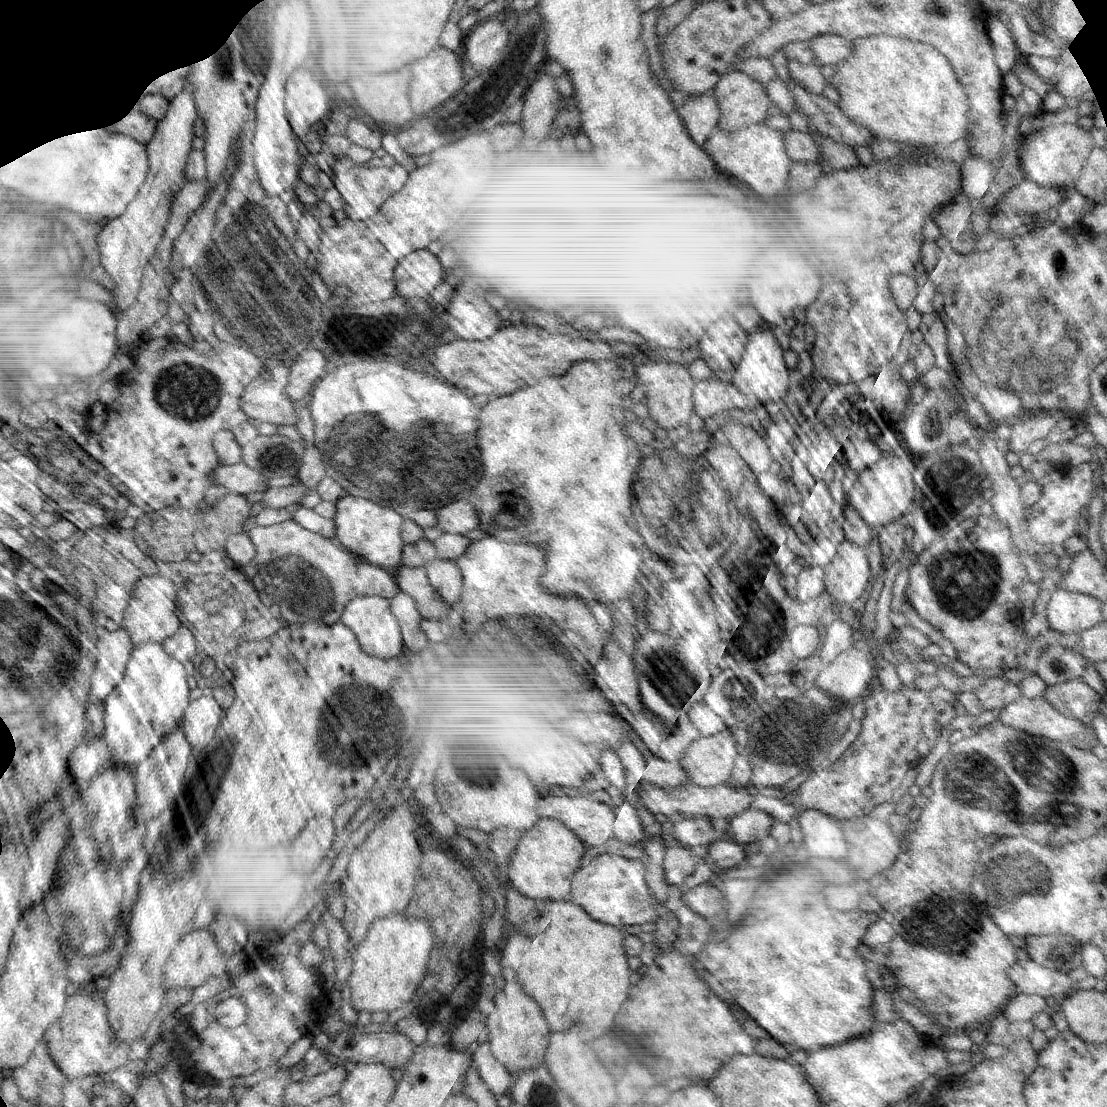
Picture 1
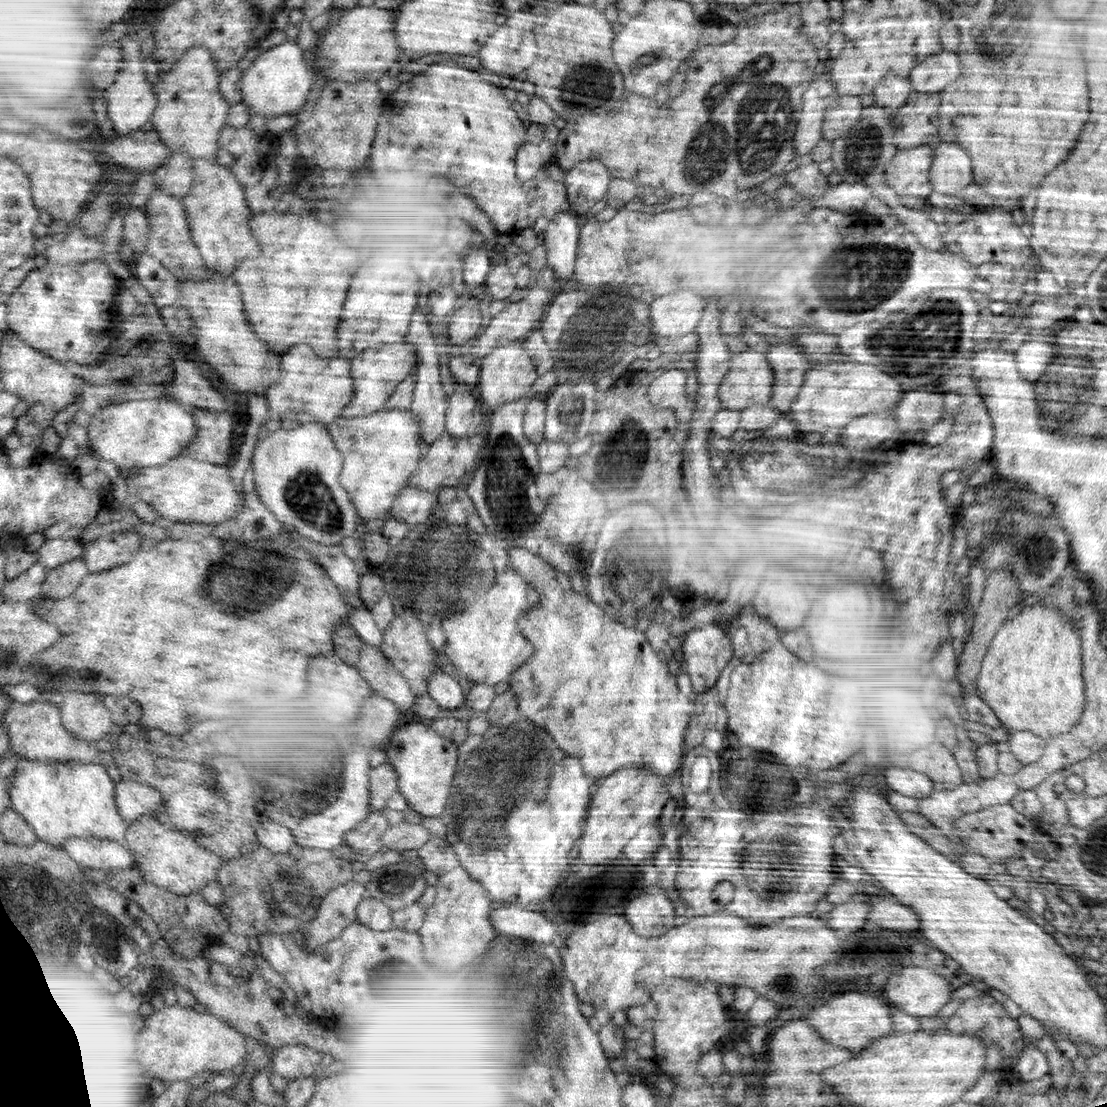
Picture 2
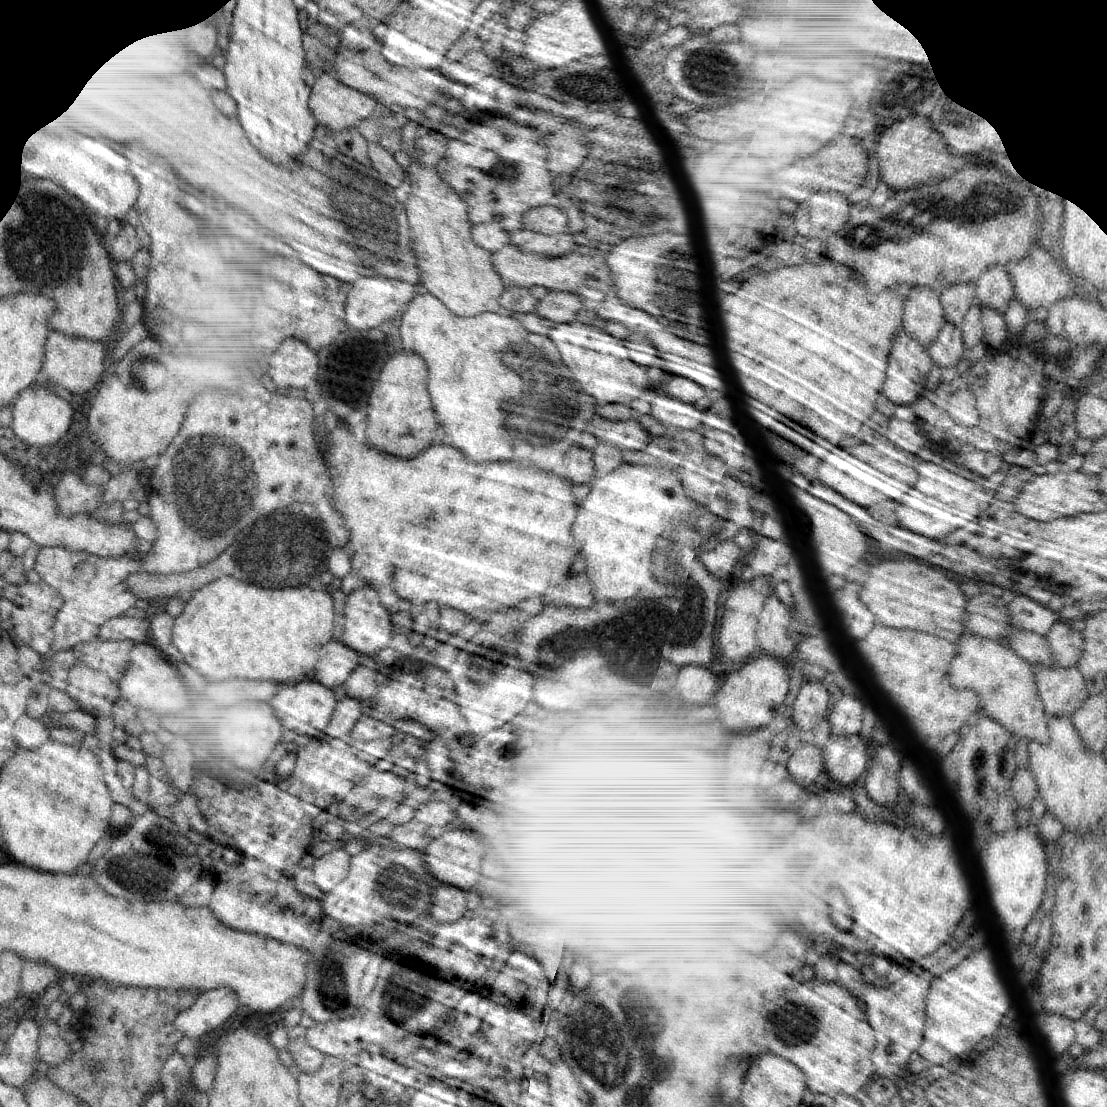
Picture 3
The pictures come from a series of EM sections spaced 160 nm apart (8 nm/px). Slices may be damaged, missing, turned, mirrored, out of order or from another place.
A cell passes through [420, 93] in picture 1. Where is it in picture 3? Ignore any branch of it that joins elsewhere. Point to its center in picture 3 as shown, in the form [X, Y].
[77, 367]

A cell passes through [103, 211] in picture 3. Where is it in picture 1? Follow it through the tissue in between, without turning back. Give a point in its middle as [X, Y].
[306, 101]

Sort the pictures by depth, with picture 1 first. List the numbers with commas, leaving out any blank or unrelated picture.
1, 2, 3

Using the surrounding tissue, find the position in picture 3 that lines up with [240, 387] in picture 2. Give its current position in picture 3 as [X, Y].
[911, 573]

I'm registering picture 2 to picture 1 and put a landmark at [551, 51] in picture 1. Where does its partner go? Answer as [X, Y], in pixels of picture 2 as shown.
[922, 932]

